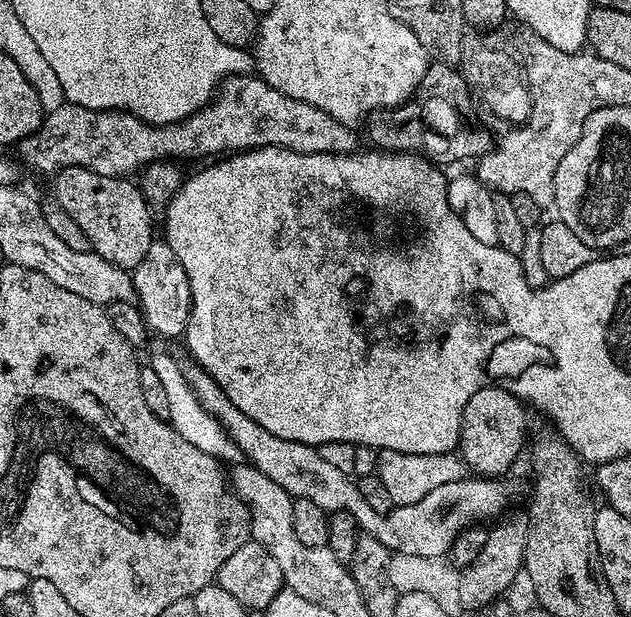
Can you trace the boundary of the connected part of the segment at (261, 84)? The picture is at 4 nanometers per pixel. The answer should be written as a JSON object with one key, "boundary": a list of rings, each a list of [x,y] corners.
{"boundary":[[[237,75],[227,77],[216,90],[205,109],[198,110],[194,115],[169,125],[151,125],[138,119],[133,113],[122,113],[115,109],[87,109],[77,105],[64,104],[51,110],[45,116],[39,133],[31,133],[24,141],[19,142],[19,160],[32,169],[41,169],[49,175],[64,169],[67,165],[86,167],[98,175],[122,177],[132,175],[132,172],[143,170],[144,166],[156,161],[175,161],[185,163],[195,157],[212,159],[217,155],[228,155],[233,151],[250,149],[265,149],[278,147],[299,153],[355,153],[357,130],[350,125],[338,123],[326,111],[314,107],[310,103],[302,103],[298,99],[290,99],[290,95],[282,95],[274,87],[270,87],[258,75]]]}

